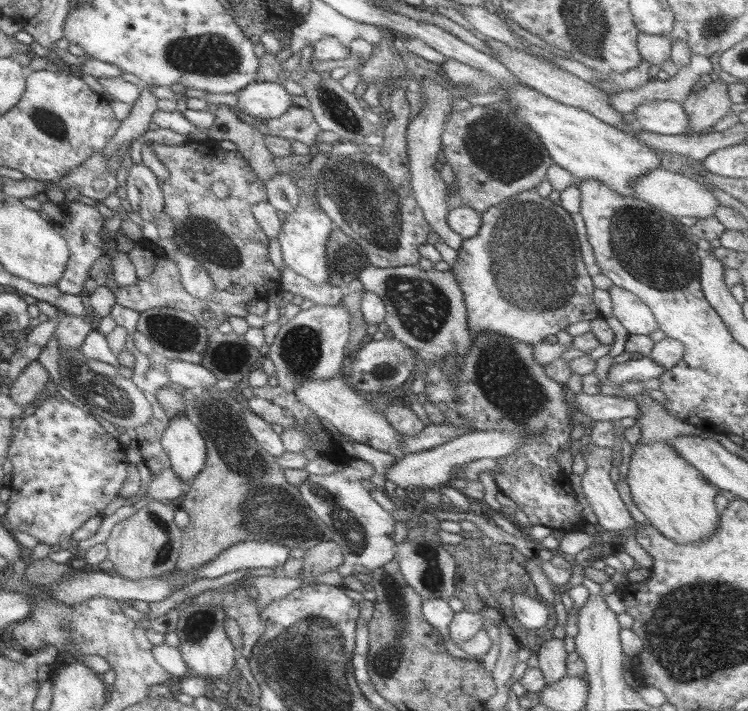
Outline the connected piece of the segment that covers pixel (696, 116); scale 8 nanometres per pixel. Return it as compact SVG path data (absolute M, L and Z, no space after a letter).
M713 81L699 91L690 94L681 102L688 115L688 135L701 135L712 129L731 109L727 83Z

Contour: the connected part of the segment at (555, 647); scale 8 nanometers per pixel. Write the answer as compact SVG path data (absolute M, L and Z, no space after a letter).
M558 638L541 644L537 650L538 653L538 668L543 672L547 684L552 684L560 680L567 674L567 656L569 653L564 647L564 641Z

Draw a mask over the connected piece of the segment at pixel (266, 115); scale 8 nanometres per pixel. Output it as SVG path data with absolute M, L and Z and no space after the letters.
M258 80L246 85L237 96L239 110L261 121L282 116L296 102L281 84Z

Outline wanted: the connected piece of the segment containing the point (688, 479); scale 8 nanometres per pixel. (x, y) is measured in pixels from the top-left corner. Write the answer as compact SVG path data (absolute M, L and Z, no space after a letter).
M668 441L637 442L631 456L626 482L635 505L646 517L644 525L660 531L676 544L696 544L710 538L719 527L714 498L719 492L696 468L684 461Z

